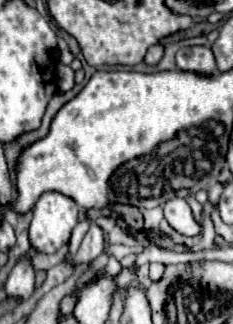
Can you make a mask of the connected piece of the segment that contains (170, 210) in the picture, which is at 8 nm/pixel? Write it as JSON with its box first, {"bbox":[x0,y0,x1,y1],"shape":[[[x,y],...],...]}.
{"bbox":[164,198,198,236],"shape":[[[172,198],[164,204],[164,218],[170,222],[170,226],[174,230],[178,230],[180,234],[186,236],[194,236],[198,234],[198,224],[194,222],[194,216],[186,204],[184,198]]]}

